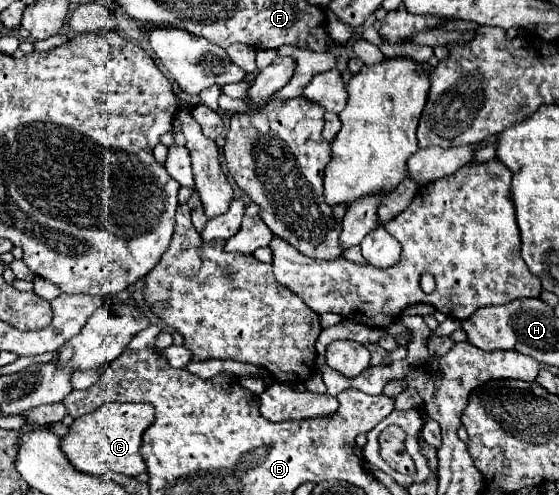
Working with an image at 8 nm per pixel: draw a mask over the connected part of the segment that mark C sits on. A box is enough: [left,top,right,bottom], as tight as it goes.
[62,402,154,476]

